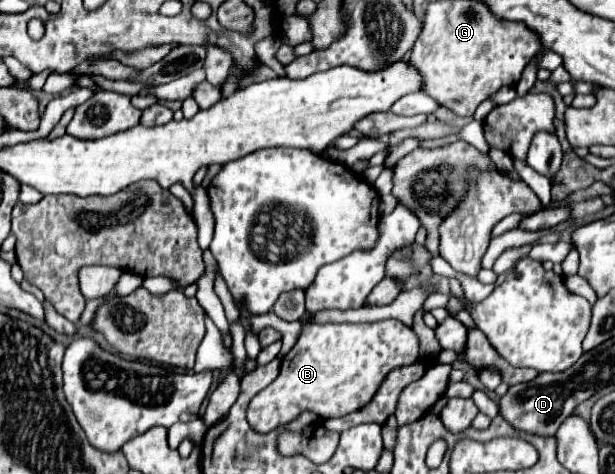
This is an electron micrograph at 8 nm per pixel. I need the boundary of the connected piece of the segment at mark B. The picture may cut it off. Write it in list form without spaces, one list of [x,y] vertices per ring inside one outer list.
[[[400,320],[364,324],[308,324],[298,342],[282,358],[278,378],[258,392],[248,406],[248,422],[256,432],[286,426],[302,412],[336,418],[360,410],[374,398],[390,370],[418,360],[418,338]]]

